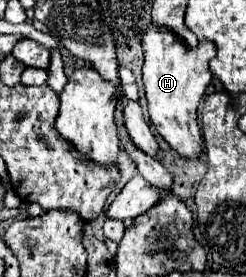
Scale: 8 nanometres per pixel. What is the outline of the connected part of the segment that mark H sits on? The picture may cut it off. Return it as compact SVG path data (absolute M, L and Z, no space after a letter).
M152 23L148 25L142 37L142 47L146 53L142 67L142 81L152 125L170 143L174 151L182 153L184 157L200 157L204 143L196 121L196 109L206 93L206 87L212 81L208 61L216 55L216 45L204 39L190 49L180 37L170 33L170 29Z

